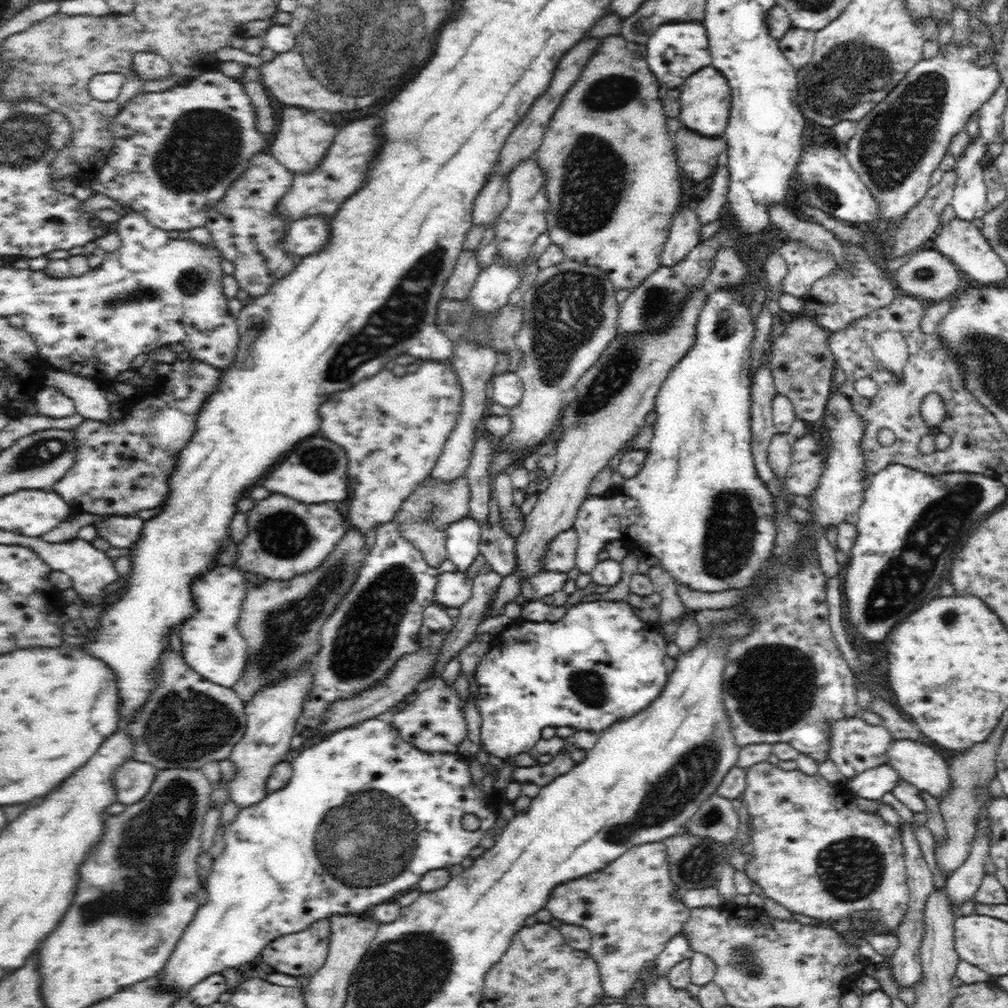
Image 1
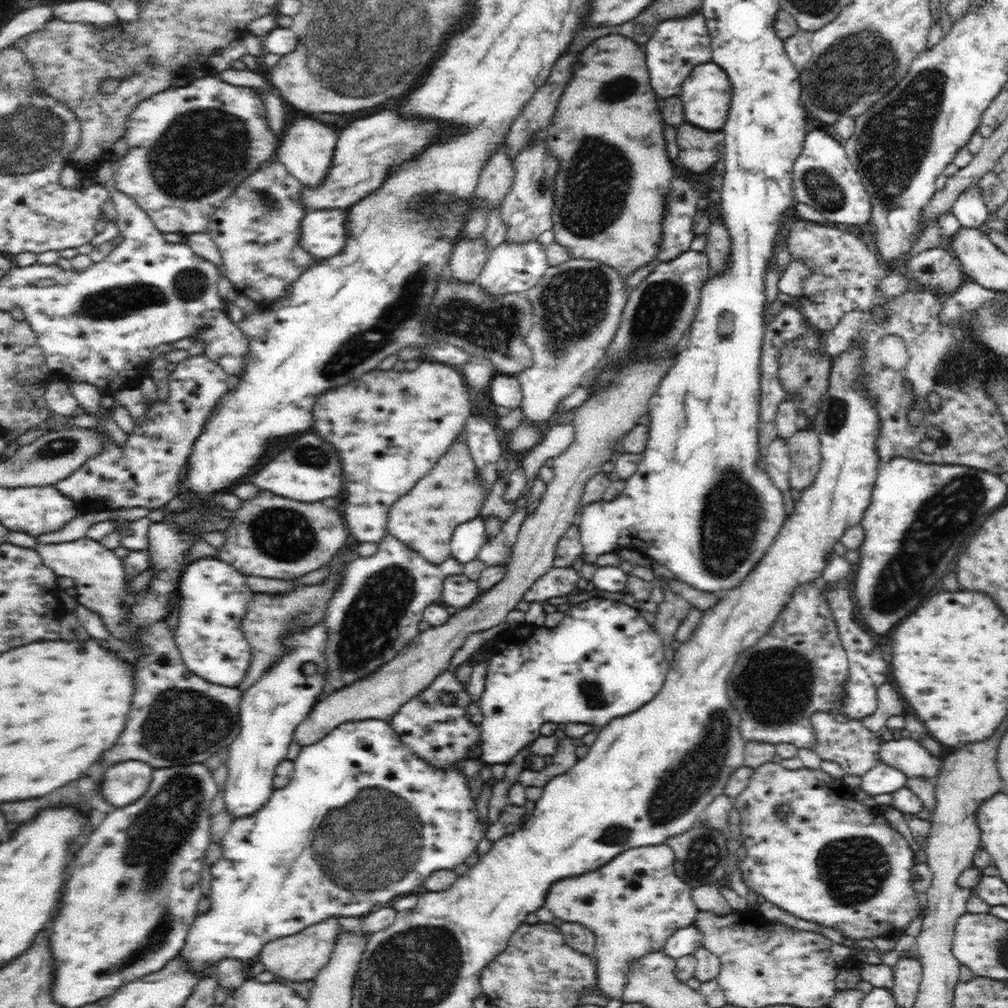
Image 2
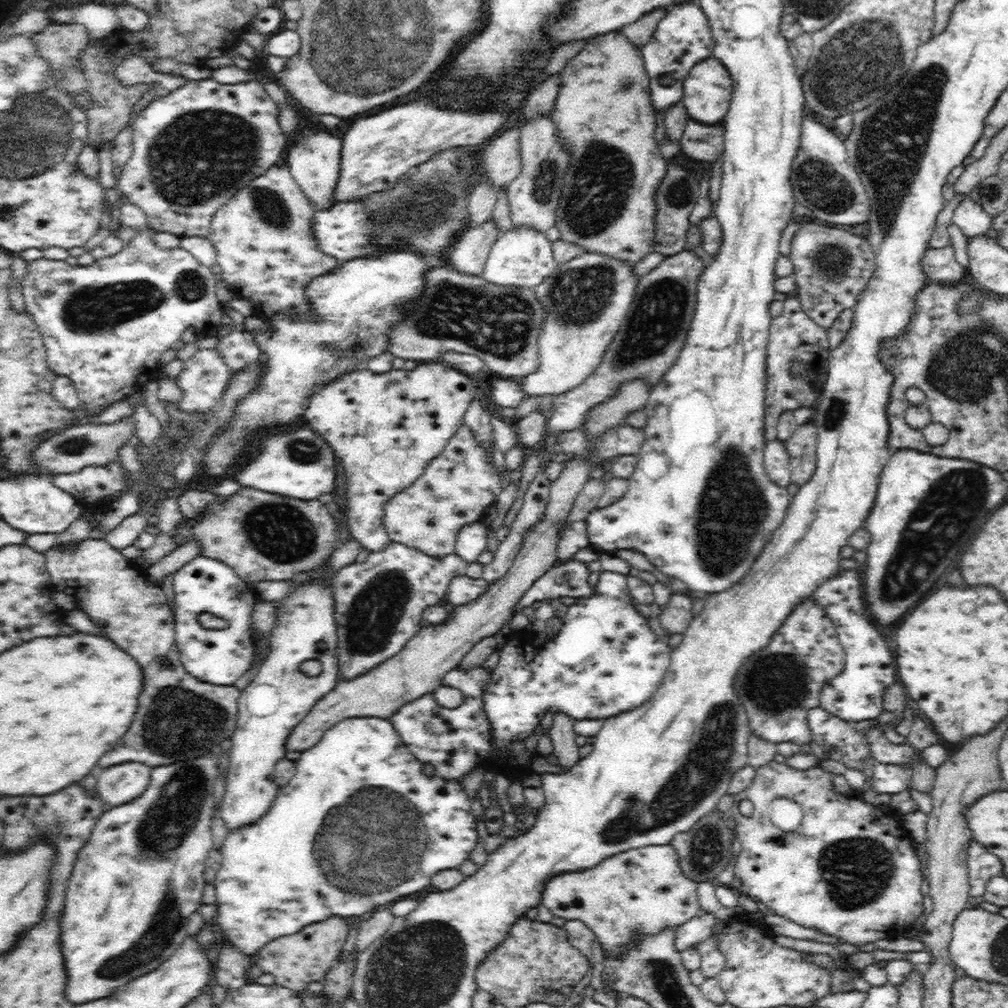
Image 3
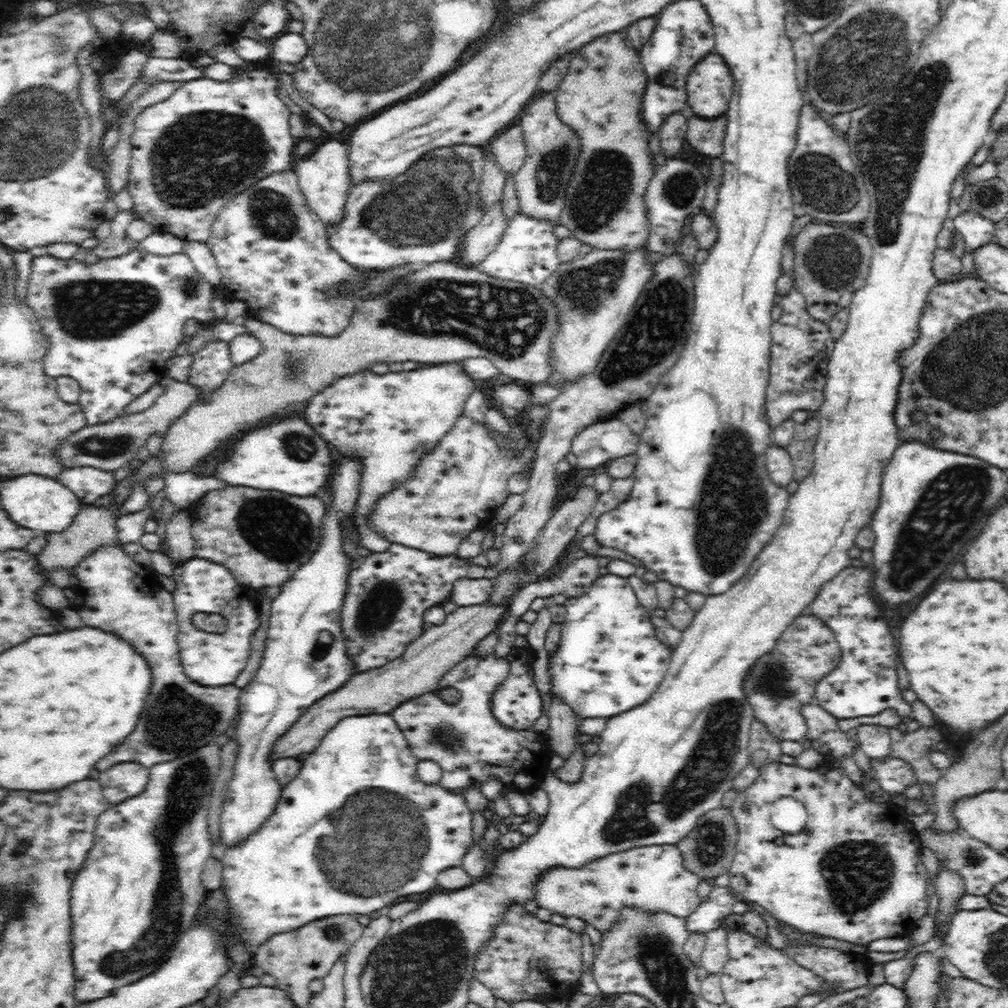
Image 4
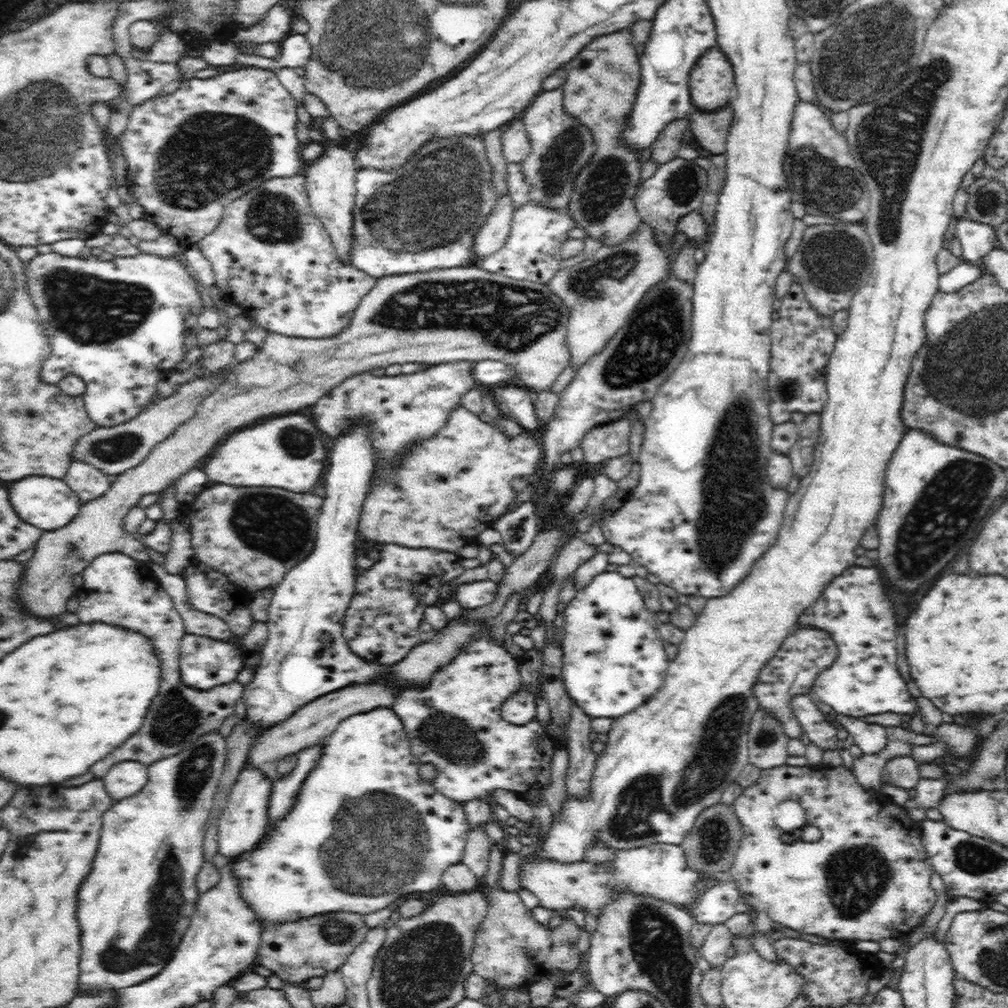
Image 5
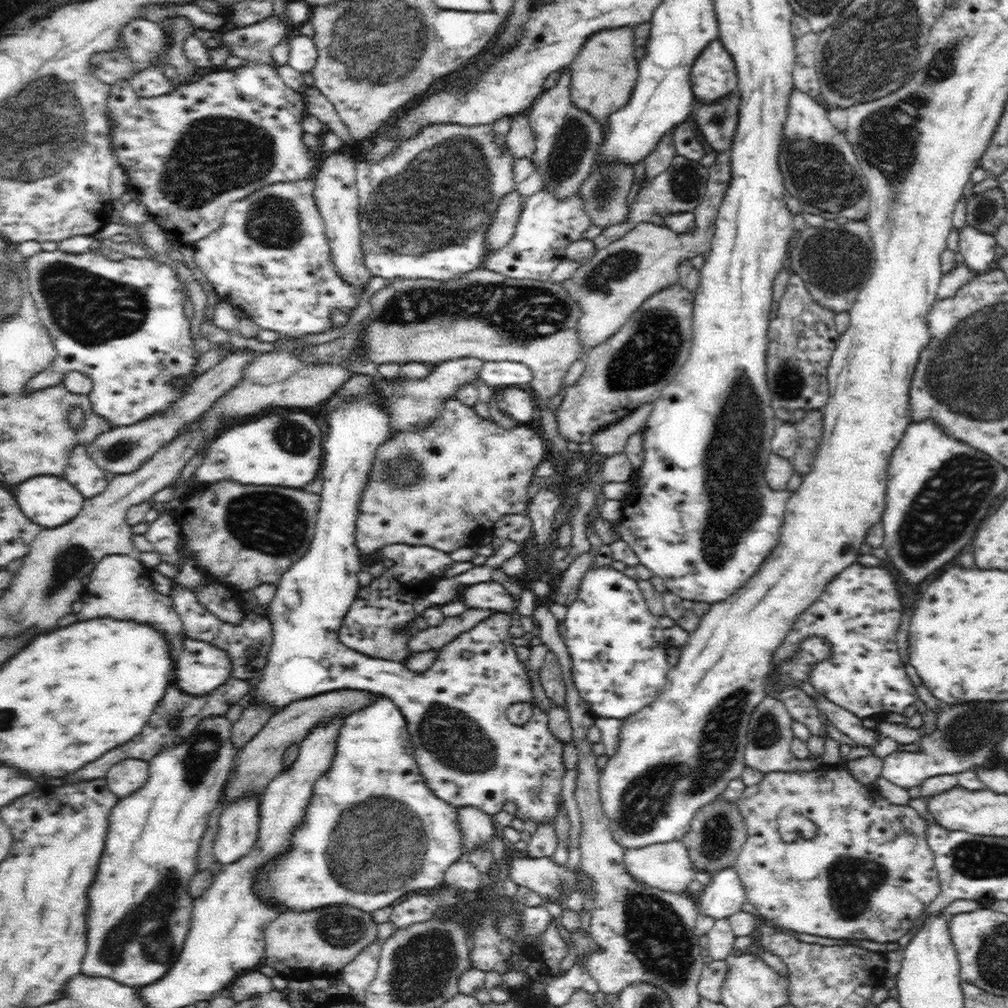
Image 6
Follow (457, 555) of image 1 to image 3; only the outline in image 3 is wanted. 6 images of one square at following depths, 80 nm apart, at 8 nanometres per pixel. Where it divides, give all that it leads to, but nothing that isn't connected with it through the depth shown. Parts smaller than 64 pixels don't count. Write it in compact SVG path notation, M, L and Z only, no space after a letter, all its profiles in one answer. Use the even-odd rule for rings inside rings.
M475 522L472 525L460 530L455 542L455 554L463 559L466 564L477 561L484 551L486 551L487 526L483 522Z

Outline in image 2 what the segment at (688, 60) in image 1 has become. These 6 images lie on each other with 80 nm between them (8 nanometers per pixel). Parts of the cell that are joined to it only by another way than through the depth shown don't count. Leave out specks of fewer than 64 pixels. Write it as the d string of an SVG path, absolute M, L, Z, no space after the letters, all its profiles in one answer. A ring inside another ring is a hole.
M701 11L686 17L664 20L657 24L657 29L650 34L650 40L644 44L645 63L656 99L680 96L682 83L690 76L692 69L700 64L713 62L710 42L706 19Z

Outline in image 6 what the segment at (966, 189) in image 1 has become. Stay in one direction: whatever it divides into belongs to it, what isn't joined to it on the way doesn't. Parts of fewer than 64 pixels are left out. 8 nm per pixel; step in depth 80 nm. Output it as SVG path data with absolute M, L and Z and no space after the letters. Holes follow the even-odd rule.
M968 225L959 230L959 235L959 256L964 258L963 264L969 270L979 275L994 268L994 260L1000 250L993 236Z

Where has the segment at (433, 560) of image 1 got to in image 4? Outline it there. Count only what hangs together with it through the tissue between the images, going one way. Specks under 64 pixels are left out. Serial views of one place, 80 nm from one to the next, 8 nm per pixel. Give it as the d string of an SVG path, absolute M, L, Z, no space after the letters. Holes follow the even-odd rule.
M460 414L452 430L449 430L444 438L440 438L440 442L428 454L420 458L412 475L376 500L372 514L368 514L368 526L391 543L424 550L434 555L454 555L463 537L484 524L490 514L500 508L510 496L508 478L516 472L526 472L530 468L530 462L534 460L534 448L530 446L526 446L520 458L508 456L506 448L498 446L498 442L490 438L484 424L468 418L466 414Z

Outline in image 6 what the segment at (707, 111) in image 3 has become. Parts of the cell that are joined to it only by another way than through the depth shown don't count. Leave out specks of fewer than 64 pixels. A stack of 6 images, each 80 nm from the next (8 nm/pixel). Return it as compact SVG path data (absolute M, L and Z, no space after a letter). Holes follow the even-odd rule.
M719 39L708 43L694 61L690 80L698 104L720 100L737 91L735 62Z

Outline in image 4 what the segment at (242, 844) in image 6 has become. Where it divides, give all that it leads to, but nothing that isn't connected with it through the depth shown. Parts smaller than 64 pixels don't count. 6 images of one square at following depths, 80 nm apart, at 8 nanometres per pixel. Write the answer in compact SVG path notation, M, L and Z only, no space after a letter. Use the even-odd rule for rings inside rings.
M346 460L346 466L336 468L332 476L332 492L334 502L330 510L326 510L322 518L320 528L320 546L312 554L308 562L300 565L298 570L293 571L292 578L286 580L277 591L277 597L272 599L269 628L265 640L265 650L257 670L256 676L241 690L239 696L238 726L236 726L236 741L238 745L238 758L234 766L234 774L225 794L225 803L220 813L220 837L226 848L234 848L238 844L247 841L248 838L258 833L260 828L268 822L274 812L275 806L280 802L282 785L277 781L273 772L273 766L269 762L272 744L280 739L292 724L301 718L305 710L329 693L335 692L350 677L354 677L358 667L347 657L347 647L344 642L340 626L340 611L343 608L343 600L347 594L347 576L350 573L348 558L342 552L342 536L344 528L340 522L353 521L356 512L355 502L360 496L360 466L350 466L358 462Z

